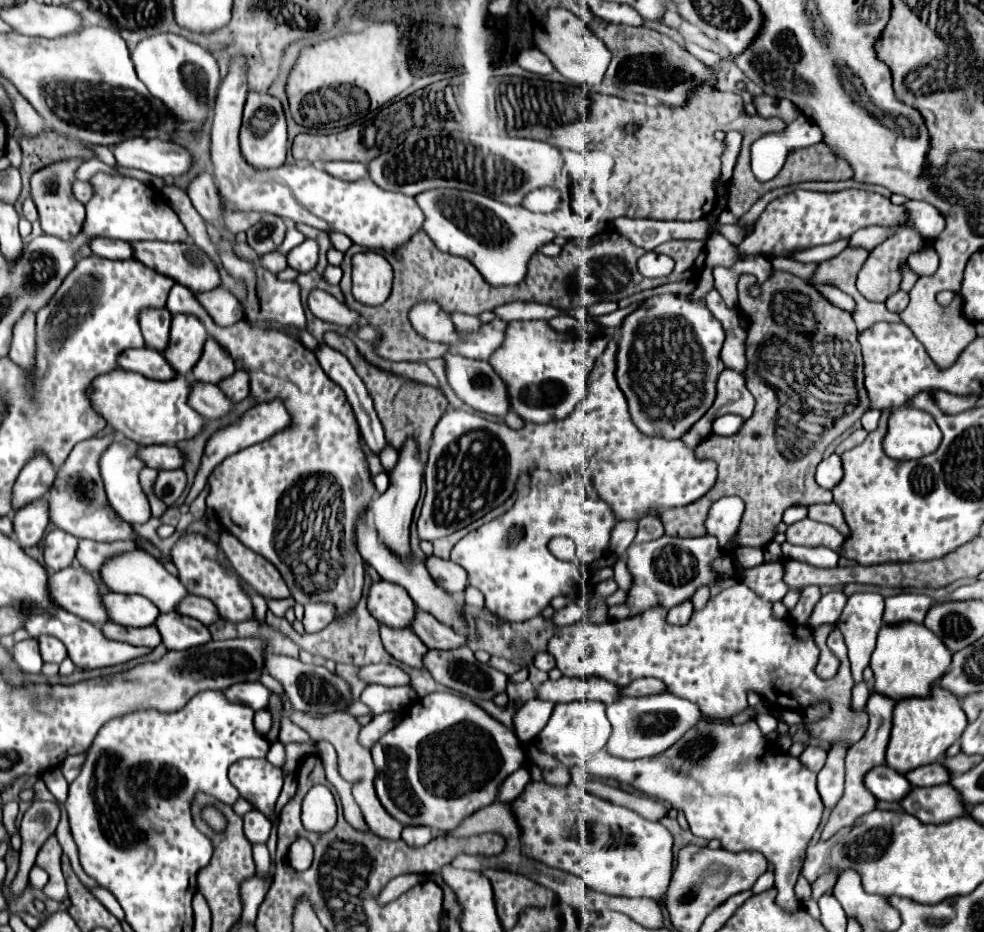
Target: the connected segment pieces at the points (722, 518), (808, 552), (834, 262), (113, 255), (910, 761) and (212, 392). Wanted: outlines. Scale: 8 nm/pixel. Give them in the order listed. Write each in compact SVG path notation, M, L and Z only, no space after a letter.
M722 497L716 501L708 513L706 529L718 539L719 546L735 546L734 535L738 531L740 519L744 513L744 503L740 497Z
M784 543L782 553L784 553L784 559L798 559L798 561L812 563L816 567L834 567L834 565L838 565L836 551L832 551L828 547L808 549L808 547L796 547L796 545Z
M844 249L840 255L818 263L816 271L808 279L810 285L832 285L854 297L856 273L862 267L862 259L868 257L864 249Z
M106 237L92 239L90 249L94 255L106 257L106 259L128 259L128 257L132 257L130 245L124 241L118 241L118 239L106 239Z
M938 683L930 689L930 697L900 699L894 707L890 741L886 747L886 765L898 773L908 773L920 765L934 763L954 741L960 739L966 725L968 723L960 707L960 699L952 691L938 687Z
M192 381L188 405L192 405L206 419L218 419L218 417L230 413L234 403L226 395L222 395L222 391L216 385Z

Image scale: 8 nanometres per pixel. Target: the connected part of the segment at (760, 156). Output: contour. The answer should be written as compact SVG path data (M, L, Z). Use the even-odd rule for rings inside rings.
M800 115L778 133L766 133L752 145L752 173L758 181L772 179L784 165L784 157L794 149L822 141L820 129L812 119Z

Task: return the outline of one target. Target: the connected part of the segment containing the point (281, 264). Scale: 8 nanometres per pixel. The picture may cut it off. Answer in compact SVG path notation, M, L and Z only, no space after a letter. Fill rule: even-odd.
M266 253L260 257L260 267L272 271L272 273L278 273L282 269L286 269L286 257L280 255L280 253Z

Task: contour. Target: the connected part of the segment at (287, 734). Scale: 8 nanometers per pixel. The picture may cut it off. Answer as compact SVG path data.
M284 715L284 717L282 717L282 729L280 729L280 739L284 739L284 741L282 741L284 745L288 745L288 743L294 743L294 741L314 743L314 741L310 739L310 735L308 735L308 733L306 733L304 729L300 729L300 727L292 725L292 721L288 719L288 715Z

